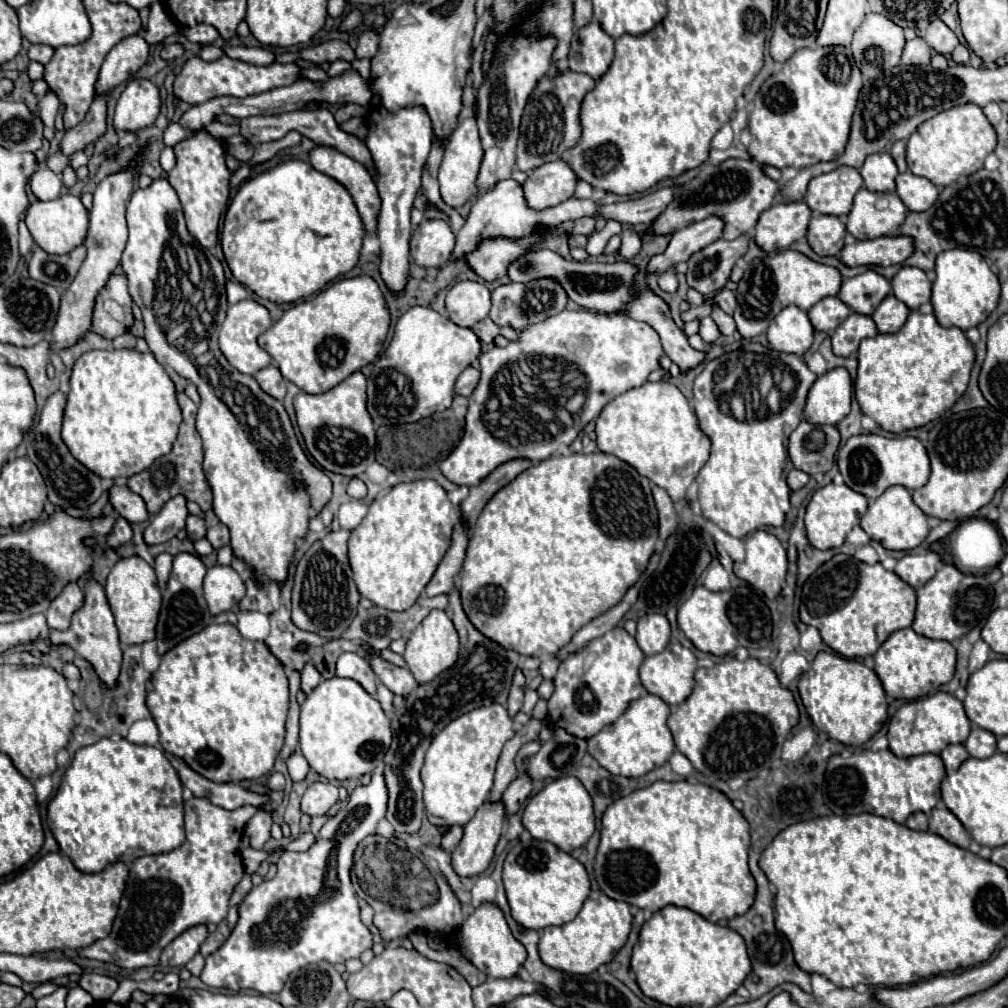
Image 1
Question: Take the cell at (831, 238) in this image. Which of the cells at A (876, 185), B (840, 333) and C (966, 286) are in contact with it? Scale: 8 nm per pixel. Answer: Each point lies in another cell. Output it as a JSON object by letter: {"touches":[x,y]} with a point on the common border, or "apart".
{"A":"apart","B":"apart","C":"apart"}

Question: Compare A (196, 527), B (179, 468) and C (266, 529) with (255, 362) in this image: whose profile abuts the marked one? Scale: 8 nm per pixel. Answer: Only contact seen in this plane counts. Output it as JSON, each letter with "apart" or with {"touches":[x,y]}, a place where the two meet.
{"A":"apart","B":"apart","C":{"touches":[222,352]}}

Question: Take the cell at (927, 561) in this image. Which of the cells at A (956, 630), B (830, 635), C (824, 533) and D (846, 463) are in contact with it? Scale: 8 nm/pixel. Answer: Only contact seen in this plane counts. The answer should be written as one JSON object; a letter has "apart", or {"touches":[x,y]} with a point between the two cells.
{"A":{"touches":[927,580]},"B":{"touches":[904,580]},"C":"apart","D":"apart"}

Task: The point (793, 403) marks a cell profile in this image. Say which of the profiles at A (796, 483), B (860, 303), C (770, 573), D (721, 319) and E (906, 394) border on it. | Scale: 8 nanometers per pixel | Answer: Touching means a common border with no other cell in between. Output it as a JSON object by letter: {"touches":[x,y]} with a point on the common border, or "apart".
{"A":{"touches":[788,485]},"B":"apart","C":{"touches":[754,531]},"D":"apart","E":"apart"}

